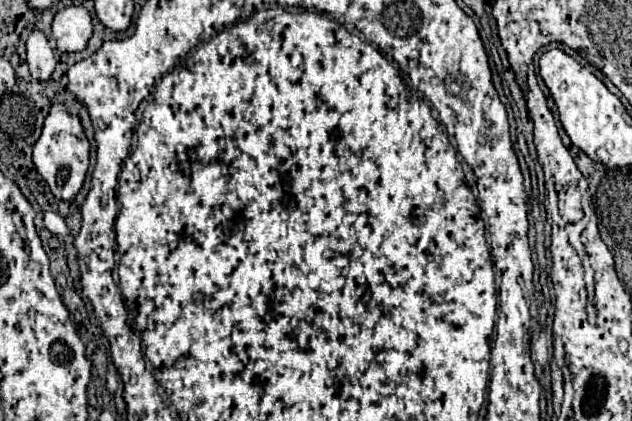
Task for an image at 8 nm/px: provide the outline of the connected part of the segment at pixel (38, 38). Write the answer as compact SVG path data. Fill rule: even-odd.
M33 30L25 42L27 48L27 64L31 70L31 76L37 80L49 80L55 68L55 54L47 40L47 36L41 30Z

